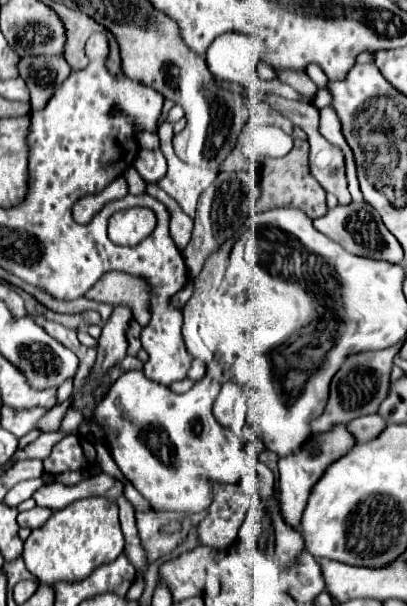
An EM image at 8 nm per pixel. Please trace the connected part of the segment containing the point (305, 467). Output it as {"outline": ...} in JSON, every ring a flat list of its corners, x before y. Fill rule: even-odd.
{"outline":[[336,425,330,433,314,435,310,441,306,441,306,445,302,445,302,449,298,453,294,453,290,457,282,457,278,461,278,471,280,471,280,513,286,519,284,521,286,525,300,531,300,519,302,519,302,513,306,509,306,501,308,501,308,497,312,493,312,487,320,481,320,477,324,475,328,465,332,465,344,453,348,453,350,447,354,447,354,443,356,441,348,433,346,425]]}

